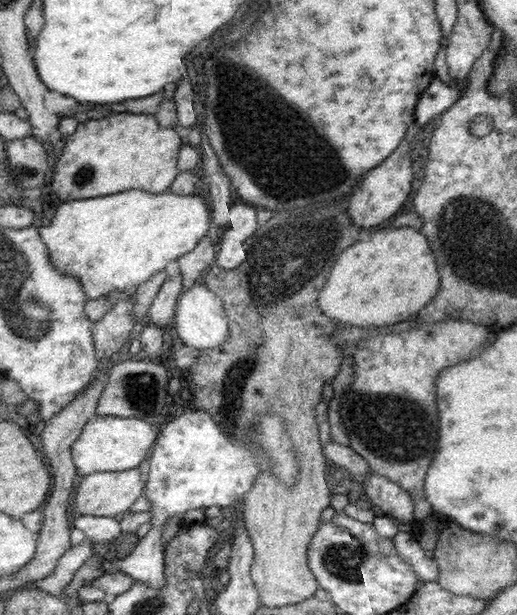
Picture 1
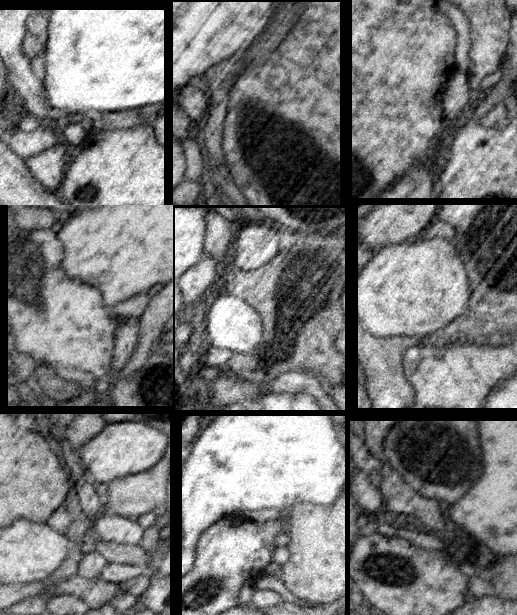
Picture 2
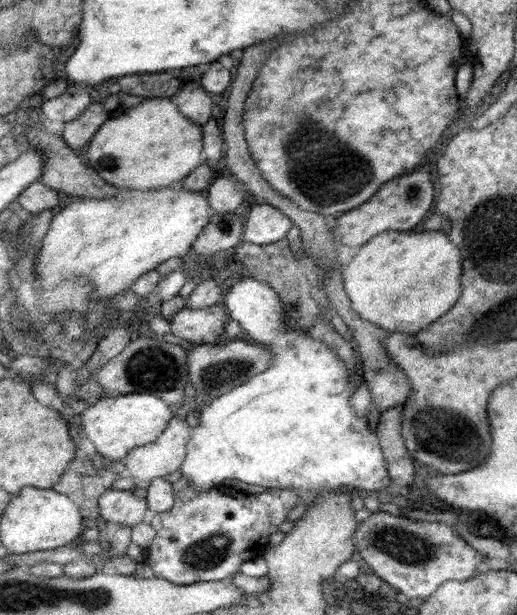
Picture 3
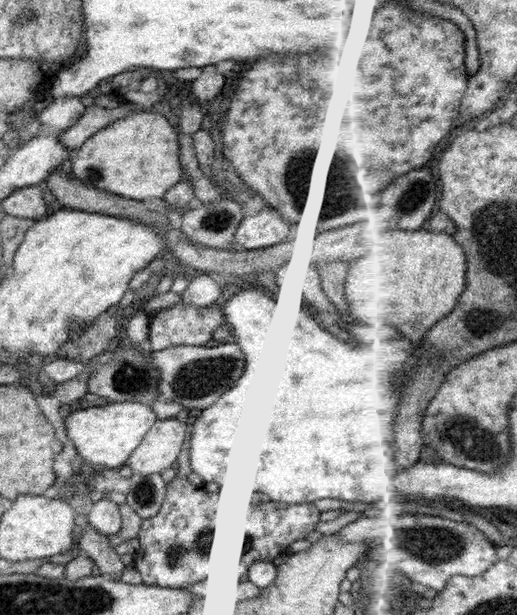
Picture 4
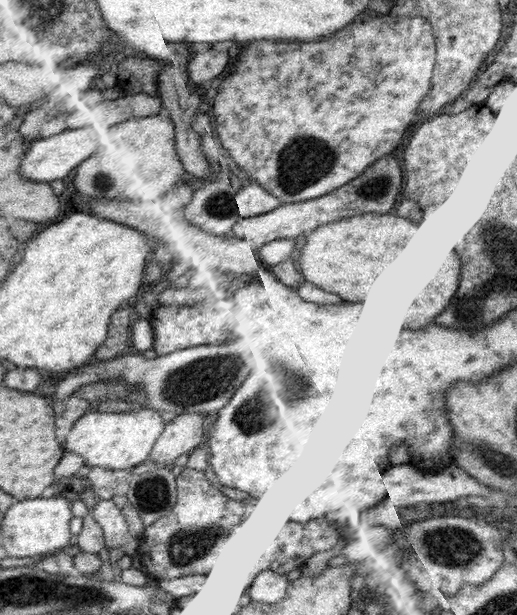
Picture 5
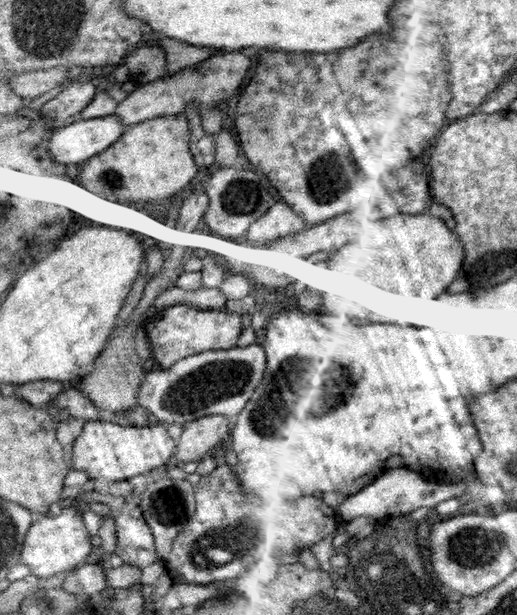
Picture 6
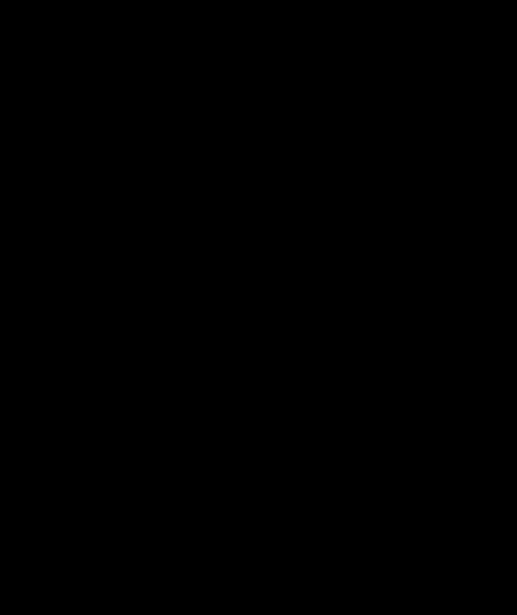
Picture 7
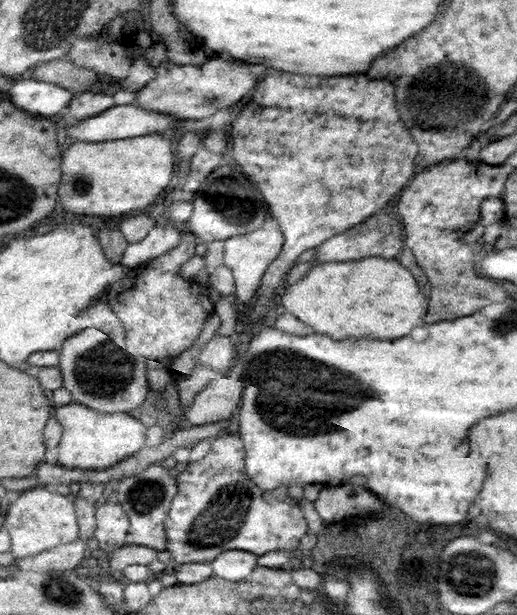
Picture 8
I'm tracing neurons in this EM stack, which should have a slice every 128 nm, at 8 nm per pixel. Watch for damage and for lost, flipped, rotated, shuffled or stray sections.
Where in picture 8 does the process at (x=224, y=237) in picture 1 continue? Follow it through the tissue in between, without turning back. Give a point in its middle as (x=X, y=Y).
(x=249, y=255)

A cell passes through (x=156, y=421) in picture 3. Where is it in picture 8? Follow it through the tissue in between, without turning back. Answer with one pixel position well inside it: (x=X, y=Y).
(x=89, y=440)

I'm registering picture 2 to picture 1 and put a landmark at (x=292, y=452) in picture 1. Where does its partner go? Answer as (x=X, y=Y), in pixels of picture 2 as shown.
(x=325, y=451)

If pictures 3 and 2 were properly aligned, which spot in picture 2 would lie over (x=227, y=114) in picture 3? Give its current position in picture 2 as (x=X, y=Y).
(x=204, y=138)

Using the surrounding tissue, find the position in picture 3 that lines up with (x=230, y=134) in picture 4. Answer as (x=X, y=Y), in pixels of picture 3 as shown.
(x=239, y=129)

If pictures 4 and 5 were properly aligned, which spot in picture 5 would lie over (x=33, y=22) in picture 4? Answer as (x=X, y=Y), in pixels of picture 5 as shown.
(x=30, y=17)

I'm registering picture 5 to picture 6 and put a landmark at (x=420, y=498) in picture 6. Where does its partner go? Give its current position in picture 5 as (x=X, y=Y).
(x=413, y=496)

